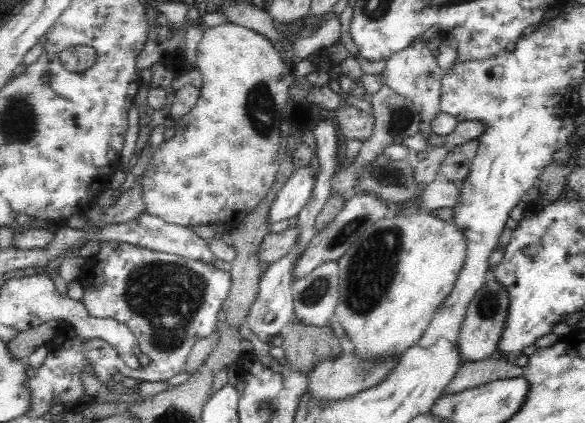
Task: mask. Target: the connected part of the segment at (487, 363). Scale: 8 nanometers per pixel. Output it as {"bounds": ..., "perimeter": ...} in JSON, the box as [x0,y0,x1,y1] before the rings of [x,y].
{"bounds":[442,357,523,396],"perimeter":[[[488,357],[481,361],[468,361],[459,366],[456,376],[444,388],[442,396],[478,388],[494,380],[508,380],[508,378],[520,378],[520,376],[523,376],[523,367],[506,359]]]}

